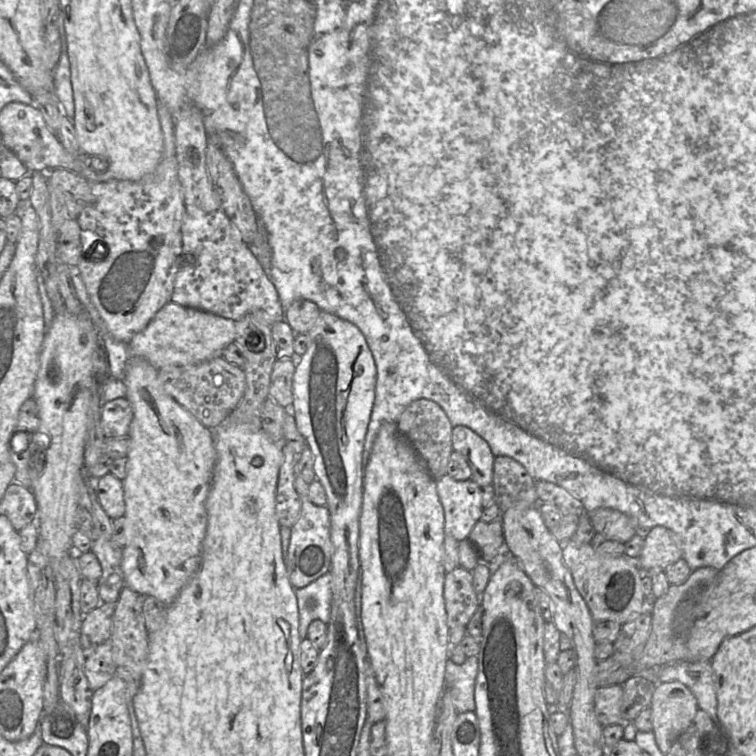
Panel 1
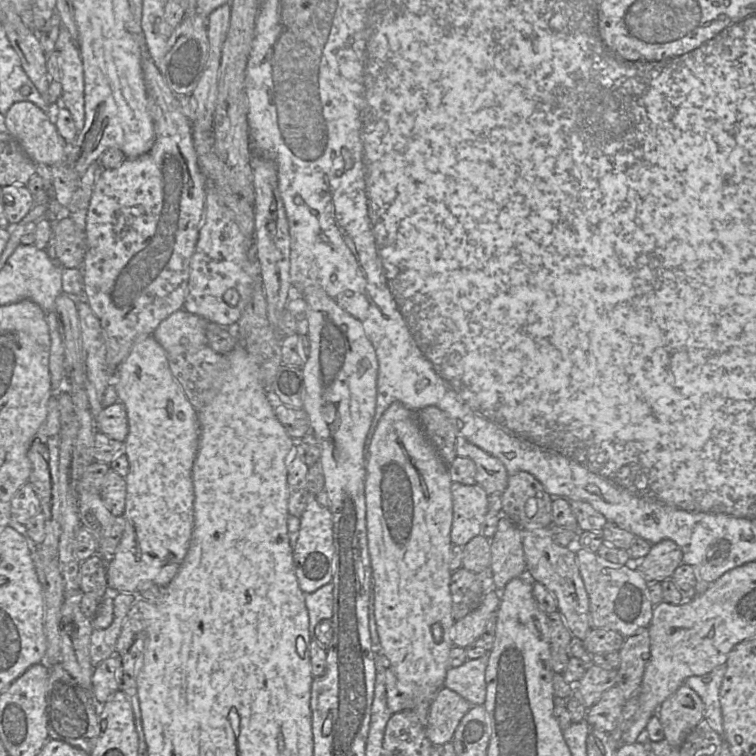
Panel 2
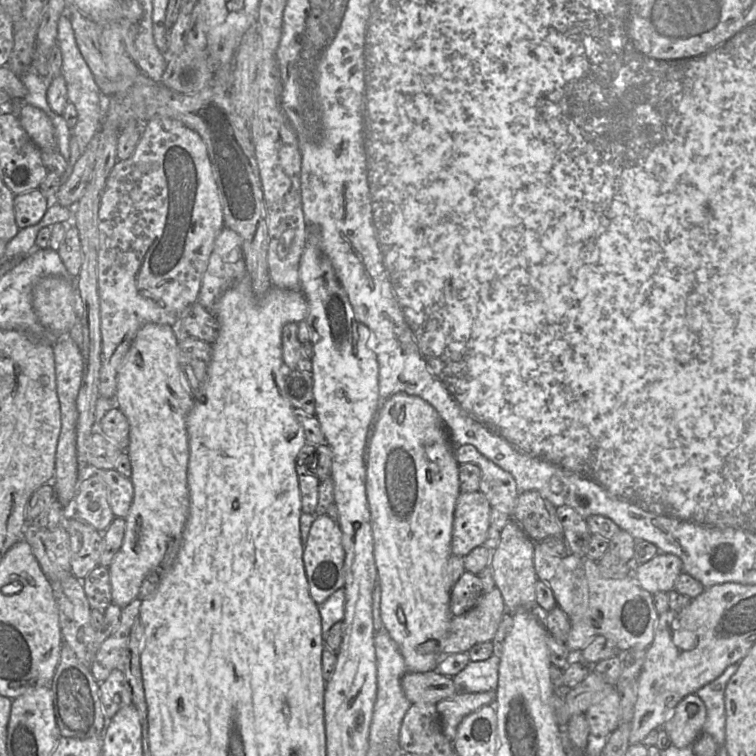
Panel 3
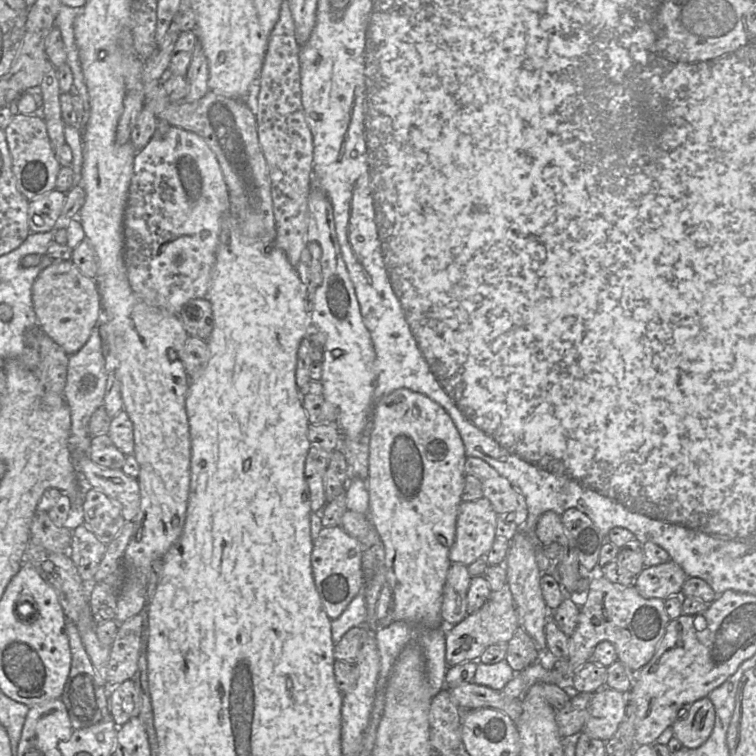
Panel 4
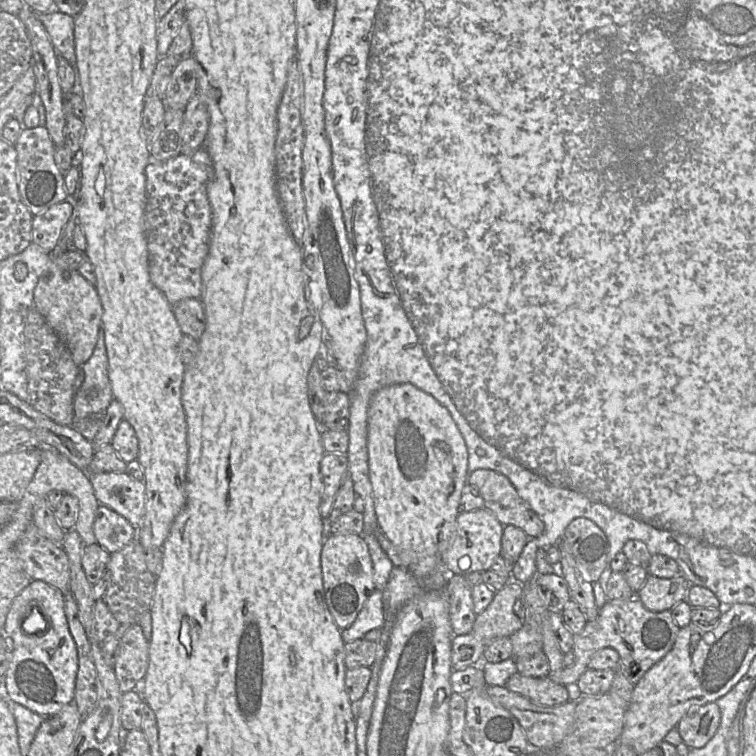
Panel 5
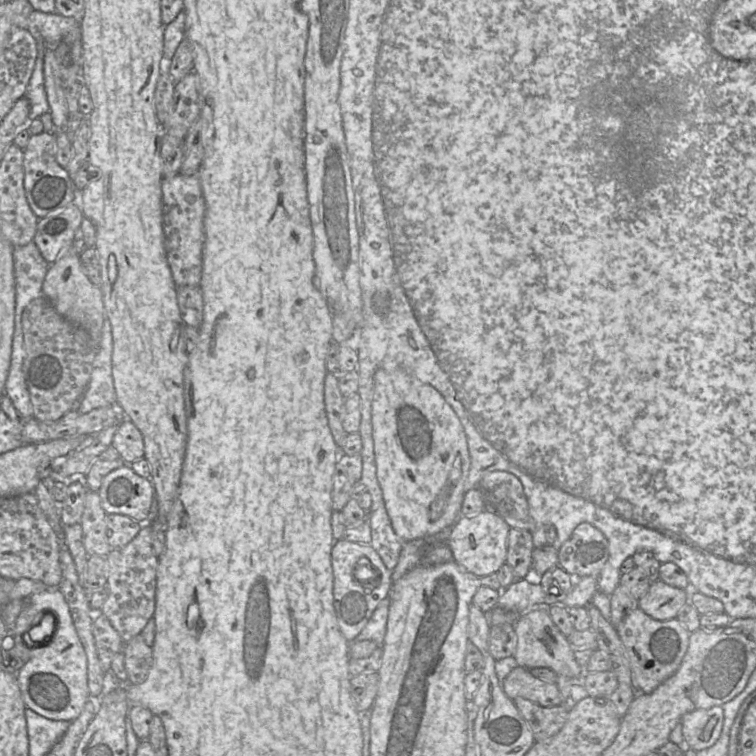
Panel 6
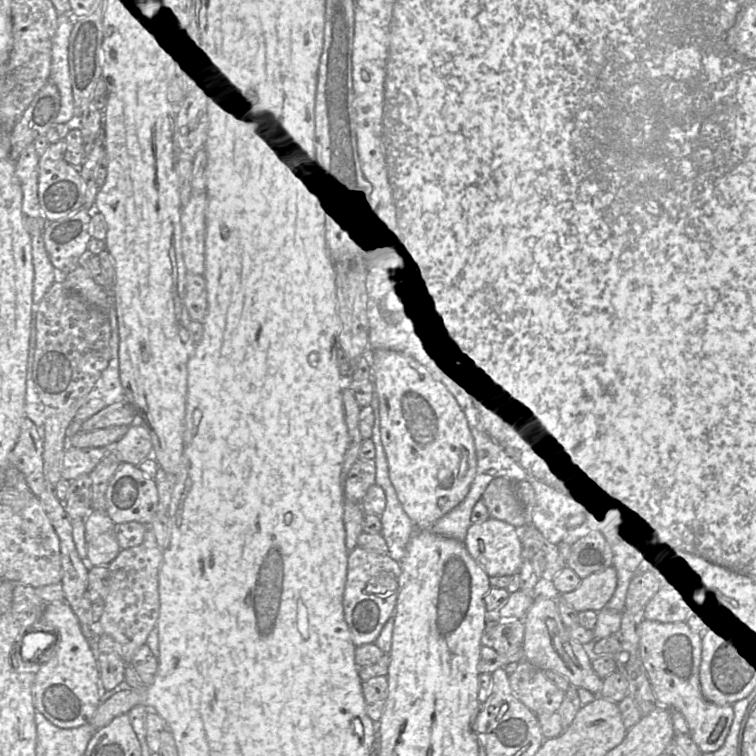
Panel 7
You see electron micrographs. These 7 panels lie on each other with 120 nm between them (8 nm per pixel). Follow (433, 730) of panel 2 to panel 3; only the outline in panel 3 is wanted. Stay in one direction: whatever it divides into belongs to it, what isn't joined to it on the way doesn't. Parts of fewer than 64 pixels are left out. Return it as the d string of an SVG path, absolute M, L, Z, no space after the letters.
M461 691L452 697L443 699L436 704L444 735L453 742L457 727L469 714L481 707L494 704L495 691L469 693Z

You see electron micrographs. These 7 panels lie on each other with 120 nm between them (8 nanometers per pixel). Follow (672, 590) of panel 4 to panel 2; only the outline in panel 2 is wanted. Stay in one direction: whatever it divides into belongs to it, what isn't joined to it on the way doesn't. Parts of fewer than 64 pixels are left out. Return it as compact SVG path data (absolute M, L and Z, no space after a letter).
M662 540L651 546L649 553L639 561L638 571L648 582L662 583L666 579L670 579L675 569L682 564L683 553L680 547L672 540Z

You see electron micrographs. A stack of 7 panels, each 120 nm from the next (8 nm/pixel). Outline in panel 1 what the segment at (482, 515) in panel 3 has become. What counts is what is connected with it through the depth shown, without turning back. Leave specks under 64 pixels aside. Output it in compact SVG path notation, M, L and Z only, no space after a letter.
M448 474L435 480L444 512L445 535L459 542L467 539L474 525L481 520L481 487L472 479L455 480Z

